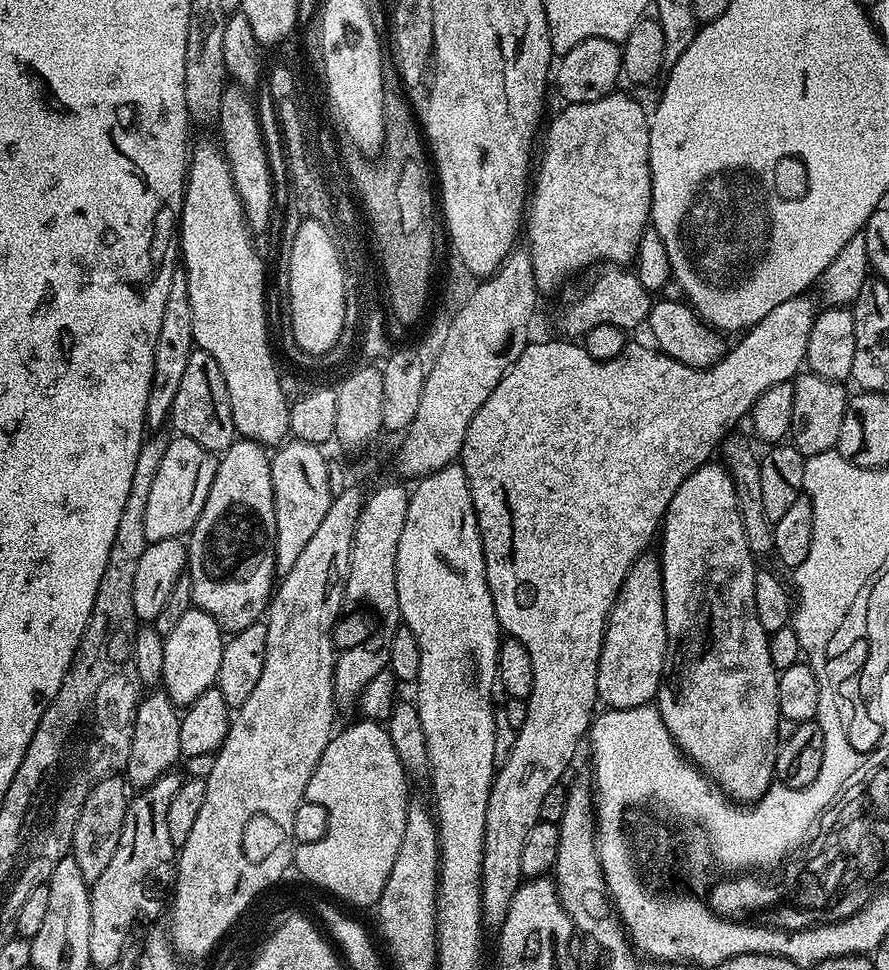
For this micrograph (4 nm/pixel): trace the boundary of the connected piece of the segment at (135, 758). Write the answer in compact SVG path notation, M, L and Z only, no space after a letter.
M152 690L141 699L136 708L136 719L132 721L132 741L130 742L130 758L126 769L126 780L133 789L149 788L156 780L171 773L176 768L176 759L182 753L178 742L181 713L171 698L163 690Z

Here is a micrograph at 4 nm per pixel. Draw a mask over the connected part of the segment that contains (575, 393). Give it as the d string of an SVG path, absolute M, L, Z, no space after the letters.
M807 295L796 296L792 300L782 302L782 306L774 306L774 310L770 310L770 314L766 314L766 318L759 320L757 324L752 325L751 328L747 329L747 331L739 337L741 340L737 342L736 346L728 356L723 355L720 358L723 359L718 364L716 362L713 366L705 367L703 370L699 368L691 368L690 365L686 365L682 363L682 361L675 360L672 356L665 355L664 352L657 350L655 347L650 346L650 348L647 348L644 344L634 344L634 342L629 343L624 351L621 352L620 355L614 357L614 359L610 361L596 361L587 353L583 346L579 343L573 342L571 339L537 339L535 342L529 342L529 344L522 350L522 354L518 354L518 358L508 368L508 372L502 378L502 382L498 382L498 386L494 386L494 394L490 394L490 398L486 398L486 402L482 402L482 406L478 410L478 414L474 414L474 418L470 422L470 426L466 430L466 438L462 442L462 450L458 457L458 463L466 474L466 482L470 486L470 498L472 499L472 505L476 511L476 525L480 531L480 541L482 542L482 550L484 551L486 582L488 583L488 589L492 595L494 610L496 611L496 617L498 618L501 629L503 629L511 639L522 642L522 646L526 646L526 650L530 650L530 663L534 665L534 690L528 695L526 701L528 706L526 722L522 722L522 726L517 731L516 741L510 750L510 758L508 759L508 762L506 764L499 765L498 771L496 772L492 782L488 805L486 806L486 834L484 835L484 853L482 854L482 870L480 871L480 912L484 915L484 924L487 925L489 929L491 929L491 927L492 930L499 929L500 925L504 923L506 914L510 910L510 904L514 898L514 894L520 889L522 883L522 877L520 875L520 871L522 870L522 845L526 843L526 834L530 834L530 830L534 830L534 826L540 820L542 798L546 798L546 793L548 793L548 791L556 784L561 783L561 781L565 779L563 777L564 771L571 766L572 759L576 756L576 747L579 746L580 739L582 739L583 736L585 739L585 737L589 735L590 725L594 719L594 713L598 708L598 697L596 694L596 687L598 686L598 658L600 657L600 651L602 650L602 642L604 641L604 627L608 621L610 610L616 601L618 590L624 584L626 574L632 569L632 564L636 561L637 557L645 551L644 546L651 540L652 534L655 530L657 533L658 527L664 519L664 513L668 510L668 504L674 498L674 494L678 490L678 486L682 486L682 482L689 476L689 474L691 474L691 472L696 471L696 469L701 466L707 465L709 461L711 461L708 459L712 456L712 450L715 447L717 449L721 445L721 442L729 433L730 429L728 429L728 427L730 427L731 424L738 423L743 416L745 419L745 417L751 413L753 405L756 404L756 399L758 399L758 397L766 390L770 390L770 386L787 384L795 380L801 369L805 367L806 342L810 338L810 330L812 329L812 322L814 319L814 307L812 308L812 304L808 299L809 297Z

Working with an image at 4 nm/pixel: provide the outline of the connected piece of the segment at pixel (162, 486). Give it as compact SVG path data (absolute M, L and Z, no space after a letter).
M181 435L169 439L166 454L162 454L162 462L158 462L158 474L154 474L154 486L150 486L150 498L146 502L144 525L148 541L175 540L191 533L202 514L202 506L206 506L206 494L210 494L210 482L214 482L217 463L217 457L198 446L198 442Z

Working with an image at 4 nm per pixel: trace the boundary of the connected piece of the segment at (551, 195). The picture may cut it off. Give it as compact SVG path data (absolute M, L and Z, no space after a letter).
M609 94L600 100L586 102L585 104L568 104L552 120L548 128L548 137L544 140L544 158L539 159L540 174L535 175L534 191L530 196L530 205L526 214L526 236L528 232L527 251L532 253L532 265L534 266L534 282L541 293L552 292L564 279L568 272L580 272L591 264L601 260L604 266L628 266L635 261L636 251L640 245L640 239L645 228L649 227L652 218L652 175L648 165L648 125L649 117L644 116L644 108L636 100L628 96L616 96Z

